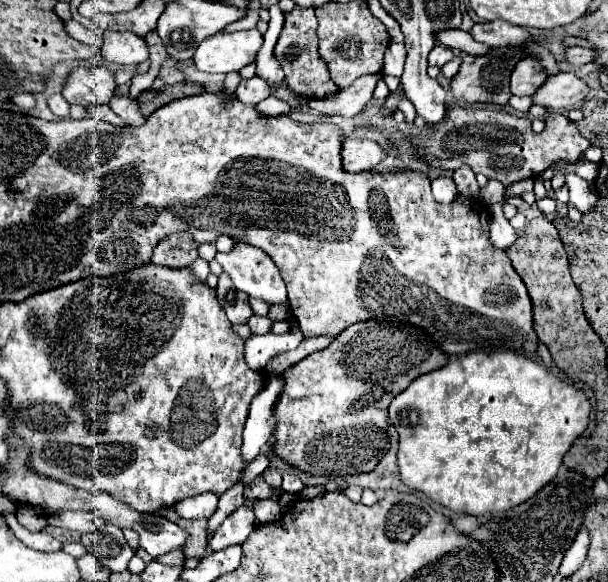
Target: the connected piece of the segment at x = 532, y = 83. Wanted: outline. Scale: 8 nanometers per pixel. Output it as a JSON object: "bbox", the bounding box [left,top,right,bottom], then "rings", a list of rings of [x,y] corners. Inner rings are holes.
{"bbox":[510,58,546,96],"rings":[[[522,58],[510,76],[510,92],[516,96],[532,96],[534,90],[546,80],[546,72],[536,64],[534,58]]]}

